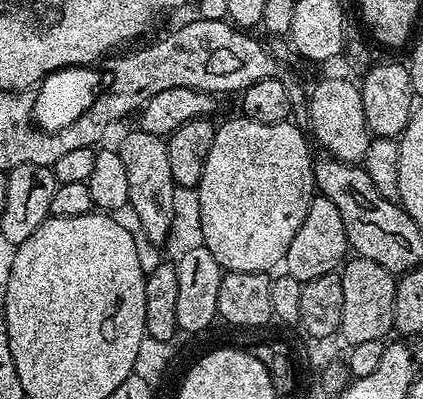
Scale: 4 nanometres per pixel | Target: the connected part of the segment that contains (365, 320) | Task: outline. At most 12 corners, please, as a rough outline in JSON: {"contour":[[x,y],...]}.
{"contour":[[355,256],[342,267],[342,341],[386,339],[396,275]]}

